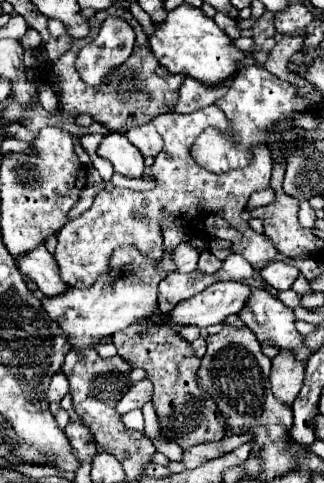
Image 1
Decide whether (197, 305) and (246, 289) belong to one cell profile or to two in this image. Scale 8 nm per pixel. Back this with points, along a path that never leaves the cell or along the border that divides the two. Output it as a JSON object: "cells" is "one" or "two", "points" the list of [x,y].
{"cells":"one","points":[[222,304],[236,293]]}

